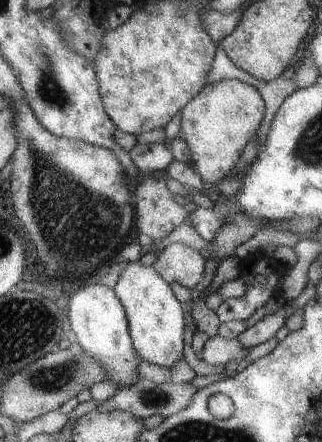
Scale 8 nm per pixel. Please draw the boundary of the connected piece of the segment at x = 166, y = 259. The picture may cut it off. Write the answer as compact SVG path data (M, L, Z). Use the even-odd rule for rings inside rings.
M170 244L159 252L151 265L165 282L175 282L187 292L200 281L204 262L205 259L197 250L180 244Z

